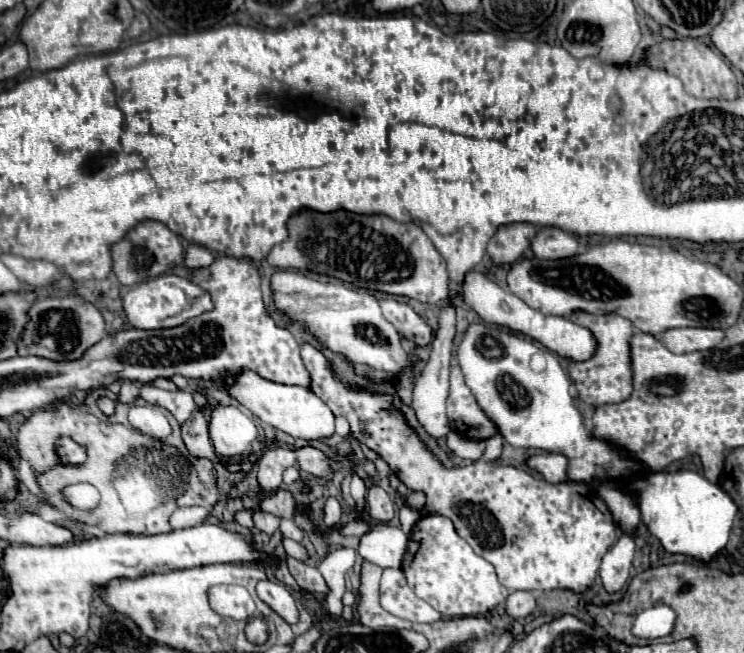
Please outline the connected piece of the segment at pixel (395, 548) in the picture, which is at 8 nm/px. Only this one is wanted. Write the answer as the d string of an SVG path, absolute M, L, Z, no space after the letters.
M377 525L361 537L359 555L379 567L401 567L407 551L407 537L401 527Z

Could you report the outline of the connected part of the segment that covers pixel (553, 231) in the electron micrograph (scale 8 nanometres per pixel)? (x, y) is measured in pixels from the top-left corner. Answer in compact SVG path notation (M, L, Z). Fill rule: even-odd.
M541 227L531 243L531 249L539 259L565 259L577 253L579 241L577 235L565 233L557 227Z

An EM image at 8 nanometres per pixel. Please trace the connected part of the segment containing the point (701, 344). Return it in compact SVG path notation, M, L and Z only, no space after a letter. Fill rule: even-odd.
M669 329L661 341L671 353L689 353L715 347L725 337L719 329Z

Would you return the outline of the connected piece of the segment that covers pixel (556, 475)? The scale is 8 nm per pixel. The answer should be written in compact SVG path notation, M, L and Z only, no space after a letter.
M549 453L549 455L535 455L529 461L531 469L537 469L549 483L561 483L567 481L567 457L561 453Z

